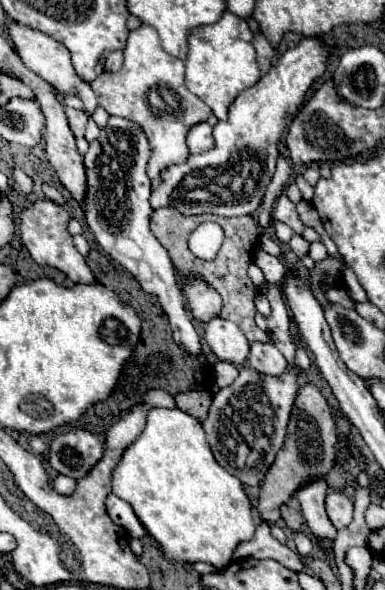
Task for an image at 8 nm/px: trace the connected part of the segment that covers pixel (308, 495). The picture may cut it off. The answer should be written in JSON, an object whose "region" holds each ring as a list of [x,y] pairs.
{"region":[[[324,478],[310,480],[296,490],[296,498],[300,500],[302,514],[316,538],[324,538],[324,536],[336,538],[336,528],[328,520],[328,514],[324,508],[326,490],[328,490],[328,486],[326,486]]]}

